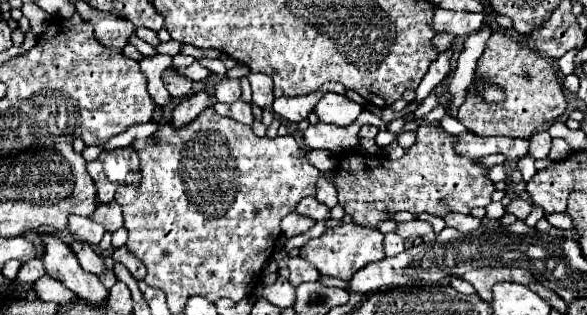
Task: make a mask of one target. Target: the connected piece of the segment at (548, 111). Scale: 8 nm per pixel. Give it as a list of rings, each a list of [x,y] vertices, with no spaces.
[[[497,29],[489,37],[483,55],[477,61],[475,75],[505,91],[505,101],[501,103],[485,103],[481,99],[475,99],[475,91],[467,95],[457,119],[467,127],[467,131],[475,135],[505,135],[513,139],[529,139],[531,133],[535,133],[541,125],[559,119],[567,111],[567,99],[563,95],[563,87],[551,65],[551,59],[545,59],[537,51],[529,49],[505,29]]]

